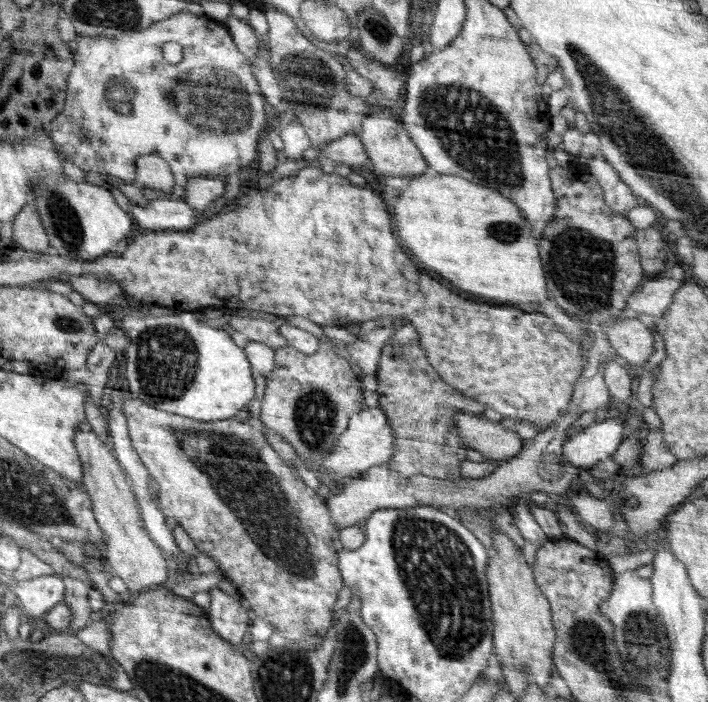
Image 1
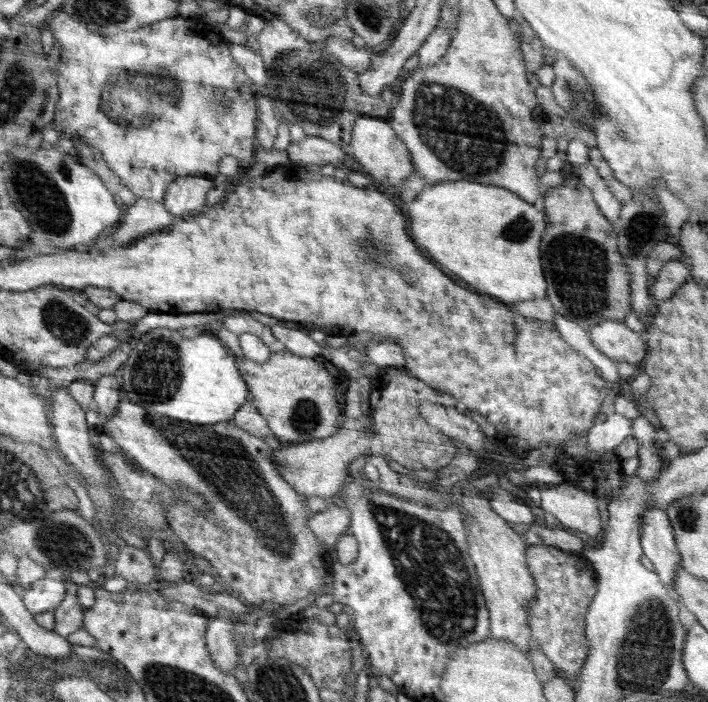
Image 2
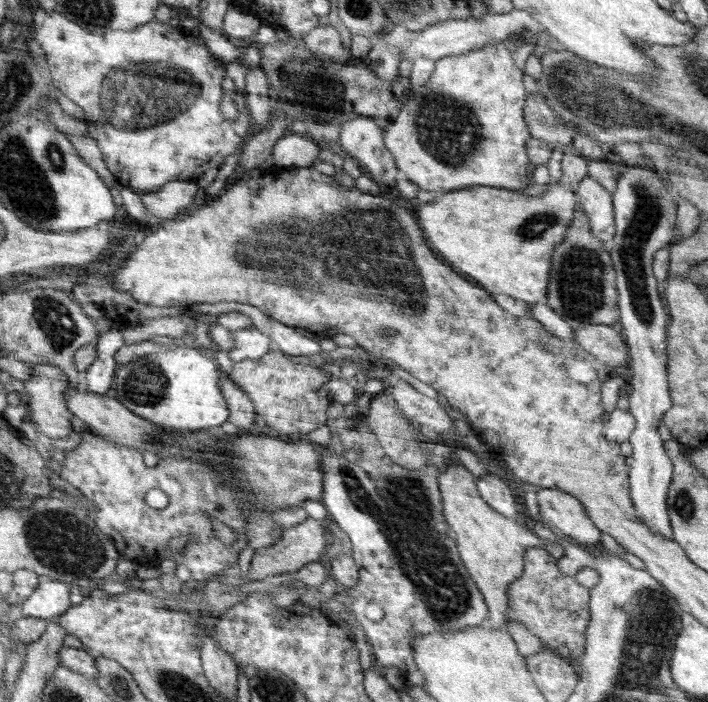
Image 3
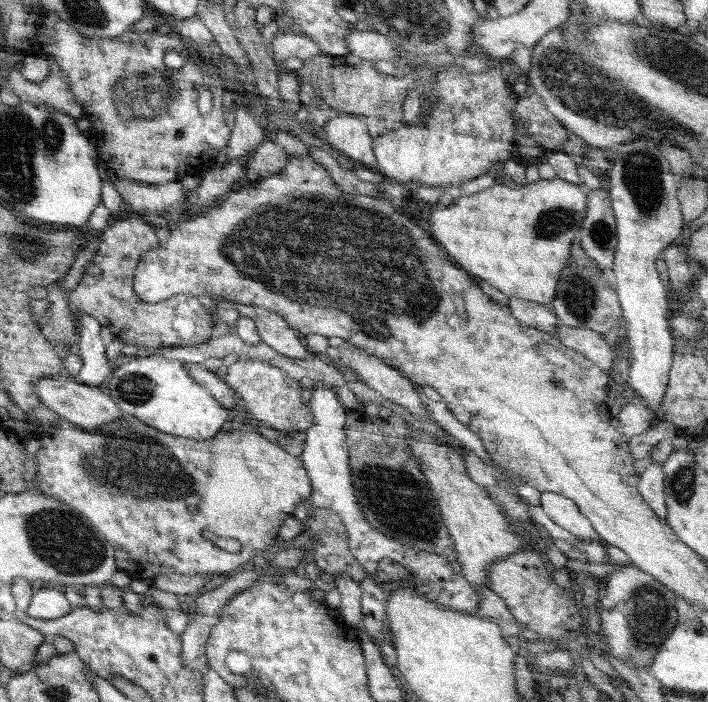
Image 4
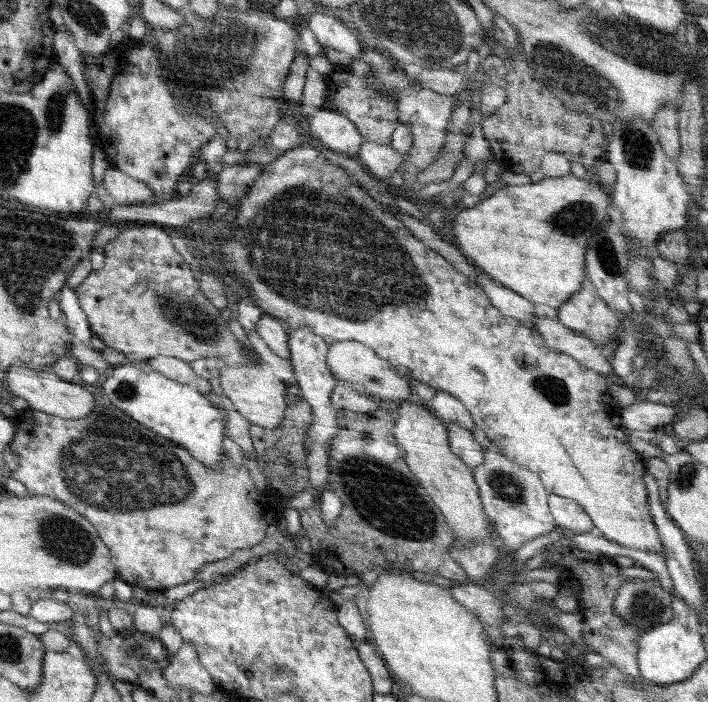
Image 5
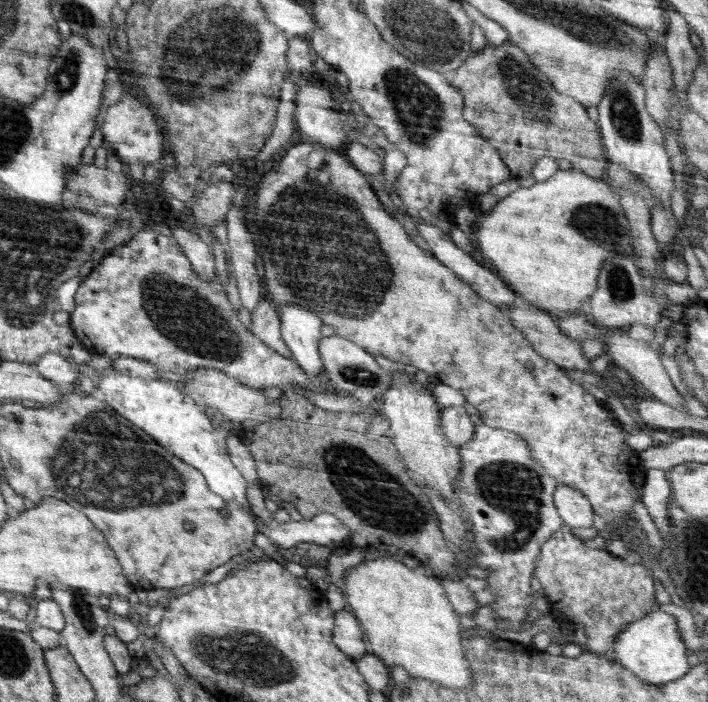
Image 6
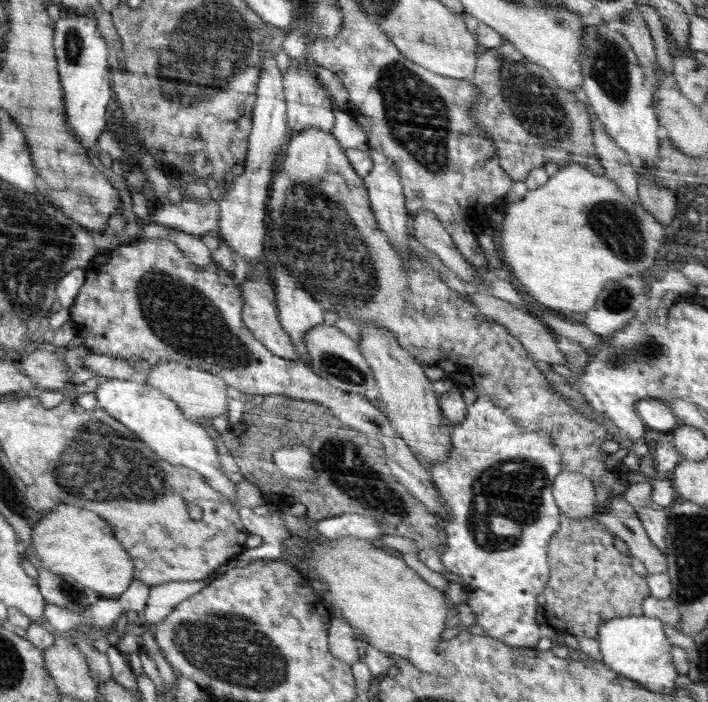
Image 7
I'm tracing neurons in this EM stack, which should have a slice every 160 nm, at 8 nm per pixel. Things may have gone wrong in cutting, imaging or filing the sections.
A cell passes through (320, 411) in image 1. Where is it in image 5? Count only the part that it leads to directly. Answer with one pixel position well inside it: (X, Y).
(255, 392)

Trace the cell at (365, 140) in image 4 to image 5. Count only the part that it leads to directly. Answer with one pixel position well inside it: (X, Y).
(337, 132)

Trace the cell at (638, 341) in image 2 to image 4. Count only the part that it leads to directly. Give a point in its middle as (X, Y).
(591, 344)

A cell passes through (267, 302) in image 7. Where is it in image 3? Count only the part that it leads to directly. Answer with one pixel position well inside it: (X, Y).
(290, 341)

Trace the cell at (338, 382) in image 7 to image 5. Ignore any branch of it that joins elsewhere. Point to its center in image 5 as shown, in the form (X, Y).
(351, 362)

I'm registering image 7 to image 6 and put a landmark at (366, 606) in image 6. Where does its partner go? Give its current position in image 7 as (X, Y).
(366, 606)

